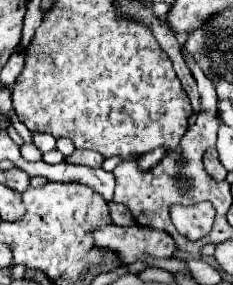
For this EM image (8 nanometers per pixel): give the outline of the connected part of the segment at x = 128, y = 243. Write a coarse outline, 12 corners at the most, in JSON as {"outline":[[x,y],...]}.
{"outline":[[106,224],[94,244],[124,254],[126,264],[144,252],[176,256],[174,238],[146,226]]}

